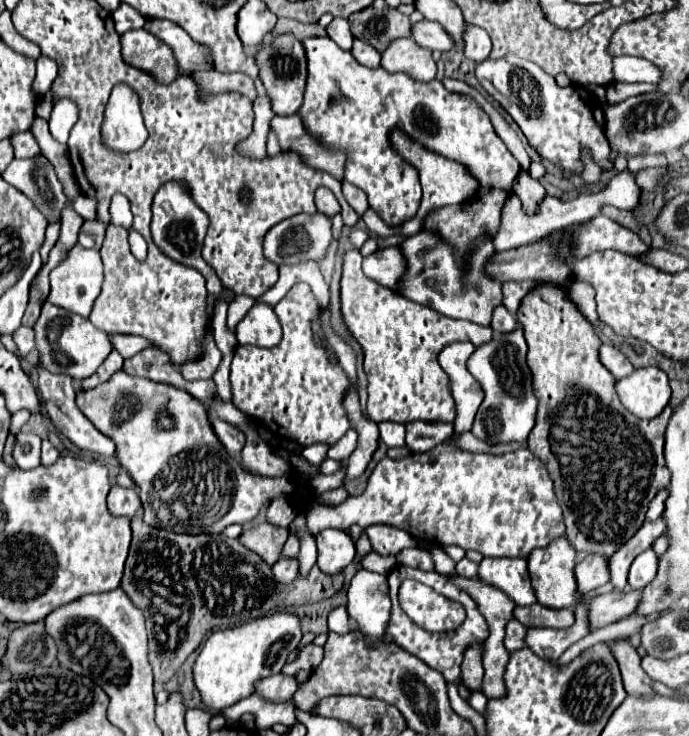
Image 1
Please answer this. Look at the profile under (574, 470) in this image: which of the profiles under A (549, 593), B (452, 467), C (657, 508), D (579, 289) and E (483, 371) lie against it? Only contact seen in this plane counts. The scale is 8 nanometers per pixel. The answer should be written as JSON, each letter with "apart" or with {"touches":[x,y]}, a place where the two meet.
{"A":{"touches":[571,546]},"B":{"touches":[552,485]},"C":{"touches":[651,501]},"D":{"touches":[579,308]},"E":{"touches":[532,379]}}

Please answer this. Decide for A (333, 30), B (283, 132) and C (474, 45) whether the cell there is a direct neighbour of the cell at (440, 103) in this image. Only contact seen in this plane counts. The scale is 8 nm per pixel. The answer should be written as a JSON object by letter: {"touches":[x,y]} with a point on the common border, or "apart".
{"A":{"touches":[337,43]},"B":{"touches":[324,145]},"C":"apart"}

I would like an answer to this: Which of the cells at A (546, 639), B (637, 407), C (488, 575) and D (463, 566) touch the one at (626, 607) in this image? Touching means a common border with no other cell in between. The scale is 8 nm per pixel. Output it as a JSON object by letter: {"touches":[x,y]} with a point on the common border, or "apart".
{"A":{"touches":[590,601]},"B":"apart","C":"apart","D":"apart"}

